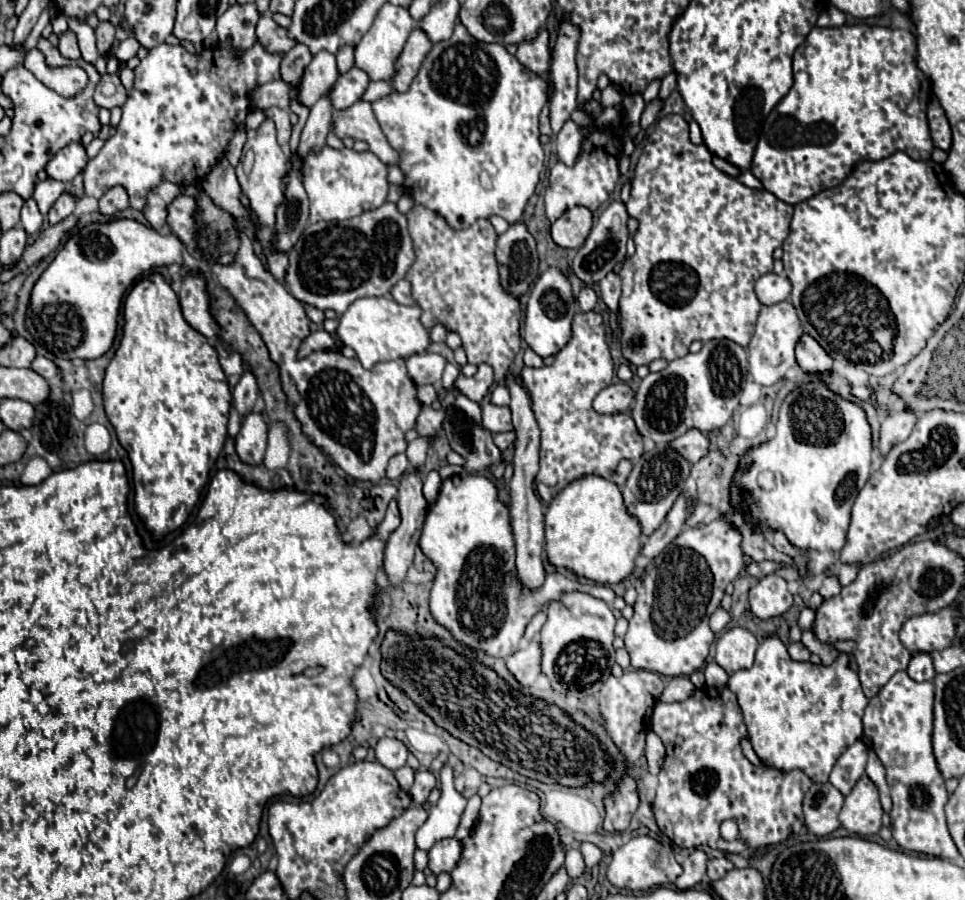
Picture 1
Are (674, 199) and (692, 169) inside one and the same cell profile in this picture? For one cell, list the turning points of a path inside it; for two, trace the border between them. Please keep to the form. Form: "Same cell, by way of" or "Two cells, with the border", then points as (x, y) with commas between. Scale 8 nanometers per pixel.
Same cell, by way of (675, 201), (687, 196), (694, 182)

